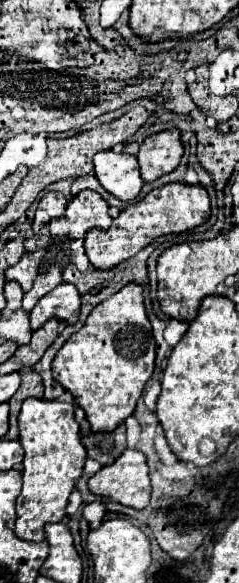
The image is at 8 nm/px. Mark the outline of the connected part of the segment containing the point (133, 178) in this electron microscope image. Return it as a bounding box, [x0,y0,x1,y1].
[95,150,143,202]

